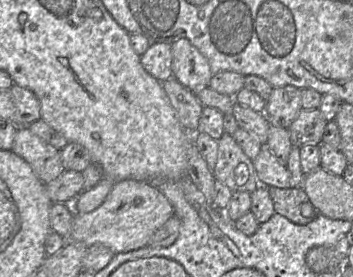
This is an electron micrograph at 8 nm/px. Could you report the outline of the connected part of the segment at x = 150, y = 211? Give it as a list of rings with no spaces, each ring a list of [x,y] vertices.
[[[125,179],[114,184],[105,201],[90,213],[75,213],[67,241],[81,242],[87,247],[102,244],[113,253],[124,253],[148,245],[153,234],[174,216],[167,197],[151,182]]]

